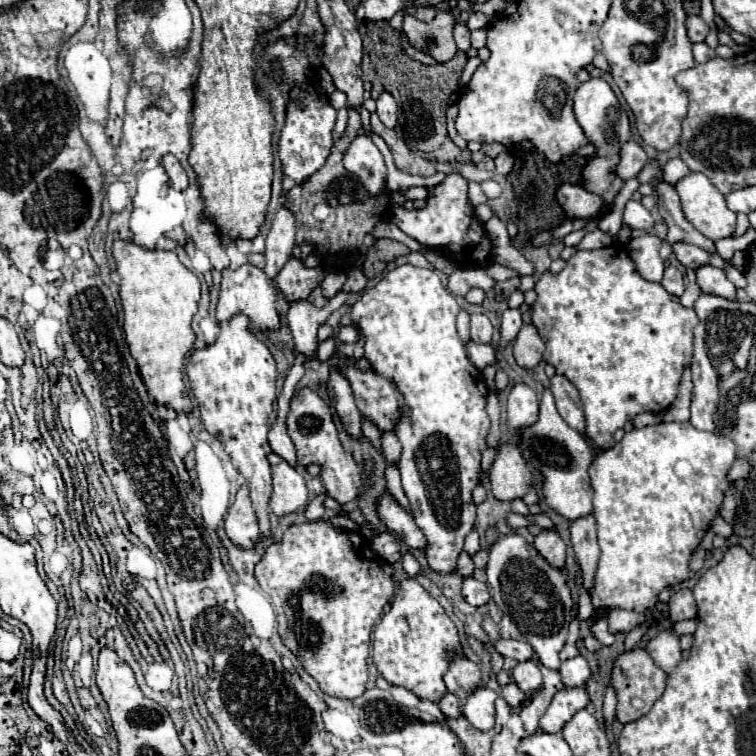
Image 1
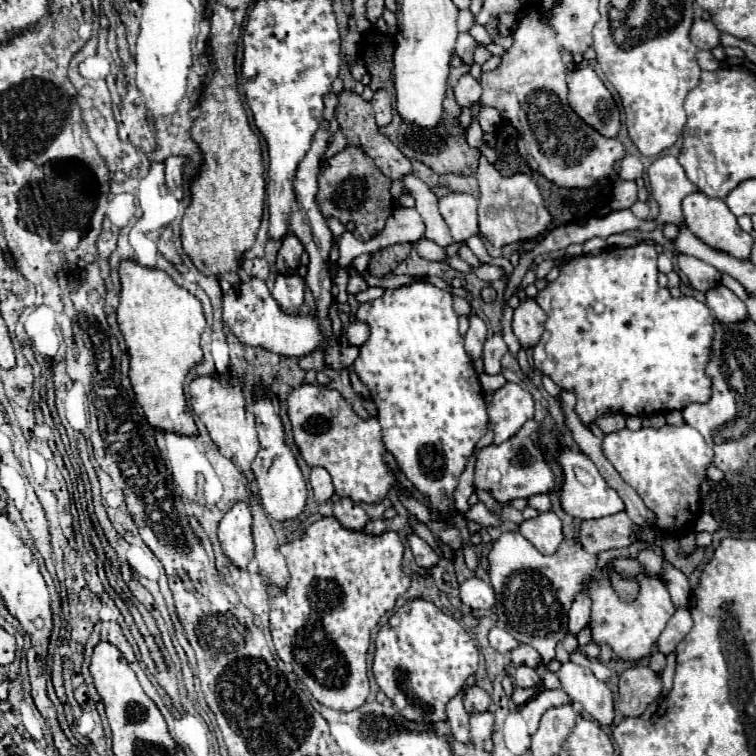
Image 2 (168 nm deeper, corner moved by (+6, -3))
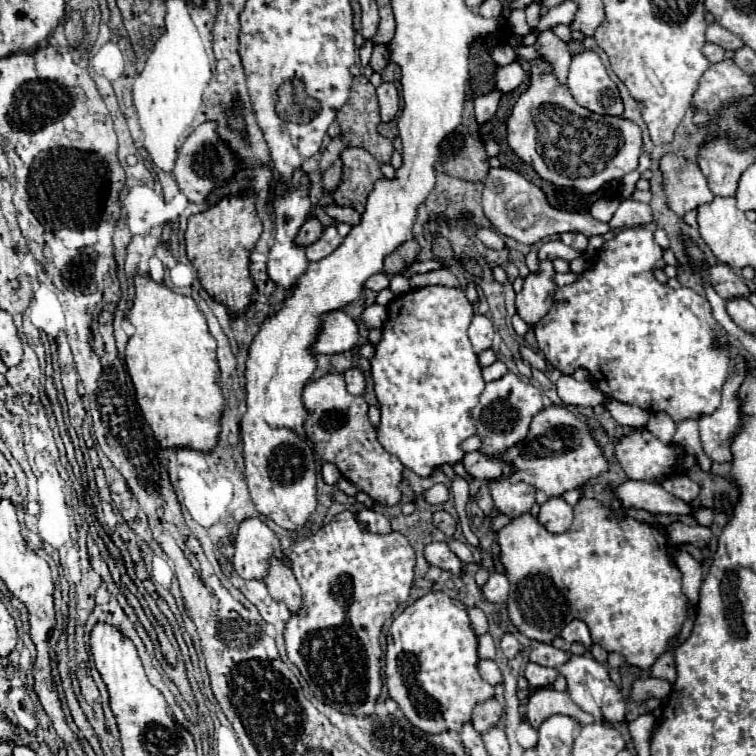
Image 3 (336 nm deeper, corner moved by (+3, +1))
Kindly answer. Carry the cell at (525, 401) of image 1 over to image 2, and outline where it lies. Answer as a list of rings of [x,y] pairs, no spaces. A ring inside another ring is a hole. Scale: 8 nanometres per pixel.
[[[507,382],[495,390],[487,404],[489,426],[493,430],[493,442],[501,444],[509,440],[527,420],[533,418],[533,396],[519,384]]]

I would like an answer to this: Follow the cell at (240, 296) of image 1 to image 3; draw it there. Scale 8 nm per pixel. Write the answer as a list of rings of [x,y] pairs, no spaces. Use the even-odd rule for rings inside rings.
[[[342,310],[322,316],[322,330],[312,346],[316,354],[338,354],[358,346],[358,326]]]

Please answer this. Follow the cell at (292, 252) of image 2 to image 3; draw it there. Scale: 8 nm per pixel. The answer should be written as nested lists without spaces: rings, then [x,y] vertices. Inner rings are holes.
[[[312,218],[312,220],[302,224],[302,228],[300,228],[300,232],[298,232],[294,242],[298,242],[298,246],[310,246],[322,236],[322,230],[324,230],[322,224],[316,218]]]

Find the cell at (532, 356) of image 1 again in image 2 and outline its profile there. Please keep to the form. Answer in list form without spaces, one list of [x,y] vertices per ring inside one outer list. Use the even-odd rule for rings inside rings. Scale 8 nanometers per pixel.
[[[525,298],[513,314],[513,332],[521,346],[535,346],[543,334],[543,324],[547,314],[535,302],[535,298]]]

